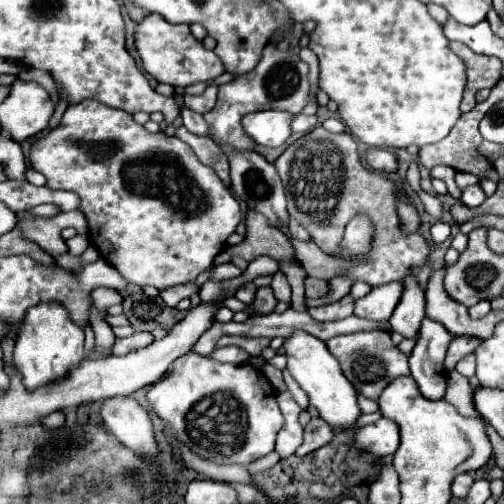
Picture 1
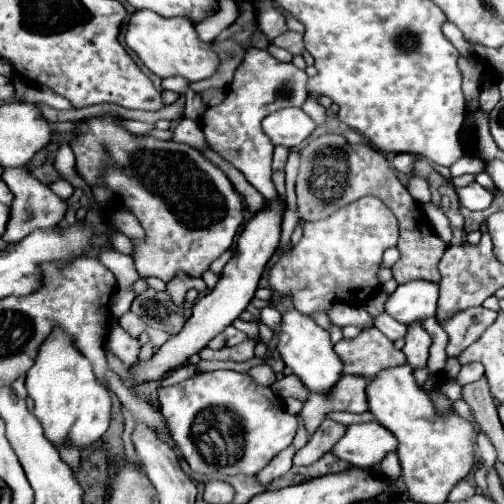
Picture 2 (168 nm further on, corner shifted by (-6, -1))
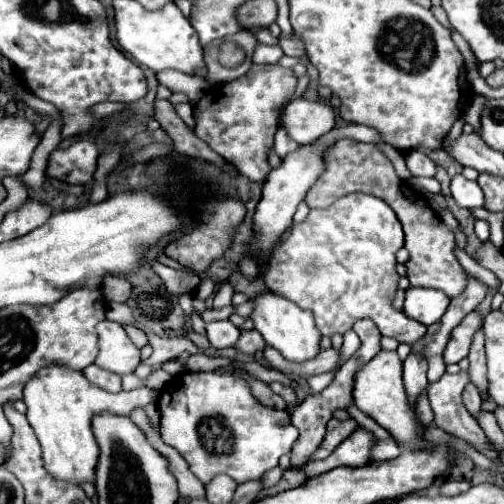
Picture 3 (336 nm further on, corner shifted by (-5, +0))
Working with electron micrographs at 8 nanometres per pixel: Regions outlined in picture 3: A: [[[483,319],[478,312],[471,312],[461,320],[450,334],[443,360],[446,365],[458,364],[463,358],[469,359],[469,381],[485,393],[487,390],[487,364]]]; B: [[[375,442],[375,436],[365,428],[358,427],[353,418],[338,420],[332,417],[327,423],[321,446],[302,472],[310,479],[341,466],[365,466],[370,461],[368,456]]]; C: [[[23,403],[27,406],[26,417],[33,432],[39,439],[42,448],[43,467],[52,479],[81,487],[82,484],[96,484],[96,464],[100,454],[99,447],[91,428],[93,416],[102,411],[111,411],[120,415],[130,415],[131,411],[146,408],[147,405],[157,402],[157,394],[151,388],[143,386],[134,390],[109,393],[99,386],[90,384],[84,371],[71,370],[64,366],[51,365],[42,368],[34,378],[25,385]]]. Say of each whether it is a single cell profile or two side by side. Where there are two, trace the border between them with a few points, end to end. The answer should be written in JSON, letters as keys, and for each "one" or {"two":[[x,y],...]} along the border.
{"A":{"two":[[481,329],[473,336],[467,356]]},"B":{"two":[[358,427],[326,457],[311,460]]},"C":"one"}

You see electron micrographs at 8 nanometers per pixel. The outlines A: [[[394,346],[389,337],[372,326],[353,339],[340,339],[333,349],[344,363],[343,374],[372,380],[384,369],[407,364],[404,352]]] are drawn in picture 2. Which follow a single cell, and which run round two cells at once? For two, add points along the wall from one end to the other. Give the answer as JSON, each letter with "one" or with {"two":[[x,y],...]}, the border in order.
{"A":"one"}

